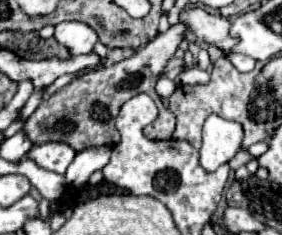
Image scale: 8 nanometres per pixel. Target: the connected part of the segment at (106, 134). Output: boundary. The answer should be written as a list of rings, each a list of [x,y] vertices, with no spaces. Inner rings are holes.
[[[178,22],[170,26],[164,34],[158,34],[156,38],[152,38],[146,46],[138,48],[136,54],[132,54],[130,58],[112,66],[104,66],[90,74],[84,74],[78,80],[72,80],[68,86],[64,86],[62,90],[52,94],[46,102],[42,102],[36,108],[36,112],[26,120],[24,130],[28,138],[34,144],[64,142],[76,152],[82,152],[90,146],[100,146],[100,144],[116,146],[120,142],[120,134],[114,126],[114,120],[122,104],[140,92],[146,92],[148,96],[156,96],[154,84],[162,74],[166,62],[172,58],[172,54],[184,40],[186,32],[188,32],[186,24]]]

